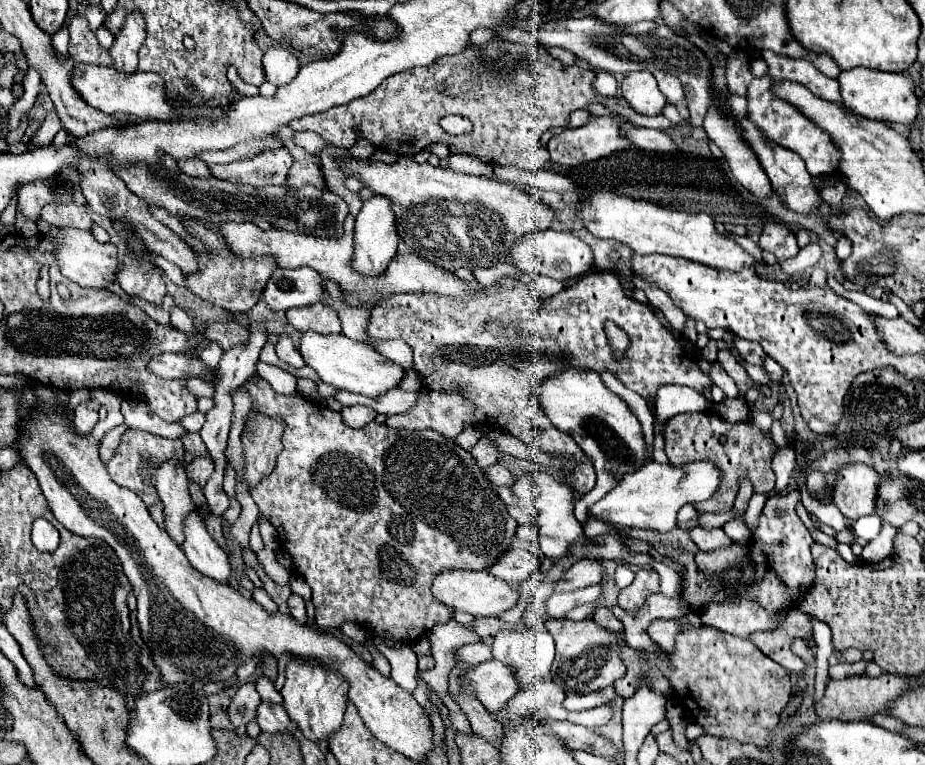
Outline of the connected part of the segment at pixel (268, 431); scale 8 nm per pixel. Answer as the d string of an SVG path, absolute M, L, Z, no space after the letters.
M257 412L257 416L251 416L251 422L247 422L245 418L245 430L241 434L241 442L245 458L243 482L247 490L257 486L275 468L275 460L281 450L283 430L285 422L279 416L271 418Z

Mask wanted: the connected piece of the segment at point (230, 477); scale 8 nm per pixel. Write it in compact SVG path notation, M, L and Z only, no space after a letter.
M227 464L227 472L224 475L223 490L229 497L235 497L235 470L231 464Z

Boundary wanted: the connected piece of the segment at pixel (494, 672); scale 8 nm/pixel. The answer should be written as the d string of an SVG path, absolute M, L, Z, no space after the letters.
M487 660L477 664L469 672L471 686L475 688L477 698L489 712L499 712L517 692L519 680L511 666L499 660Z

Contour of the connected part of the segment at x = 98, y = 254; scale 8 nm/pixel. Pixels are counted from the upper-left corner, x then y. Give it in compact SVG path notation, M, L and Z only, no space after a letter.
M79 228L53 230L51 238L57 242L57 264L65 278L87 288L107 288L111 282L115 282L117 264L119 264L117 246L113 246L111 242L101 244L93 238L89 230L79 230Z

